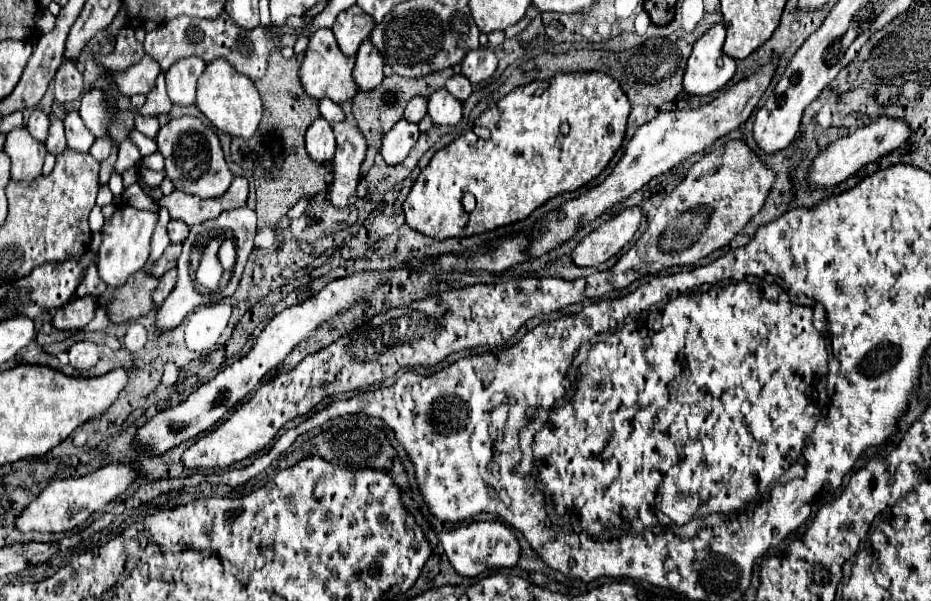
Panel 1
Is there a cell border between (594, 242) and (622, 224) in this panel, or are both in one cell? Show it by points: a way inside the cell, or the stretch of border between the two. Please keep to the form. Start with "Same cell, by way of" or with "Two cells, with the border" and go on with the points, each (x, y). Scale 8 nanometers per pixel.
Same cell, by way of (609, 235)

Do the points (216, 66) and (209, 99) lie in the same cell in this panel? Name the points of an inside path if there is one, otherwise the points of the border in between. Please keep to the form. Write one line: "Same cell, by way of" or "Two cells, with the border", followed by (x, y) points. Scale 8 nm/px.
Same cell, by way of (213, 83)

